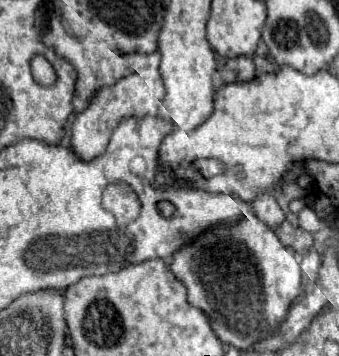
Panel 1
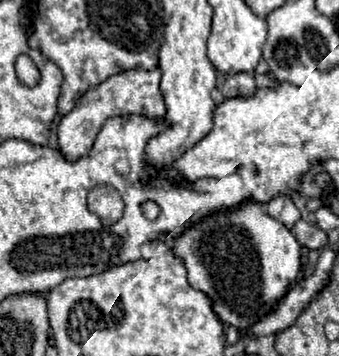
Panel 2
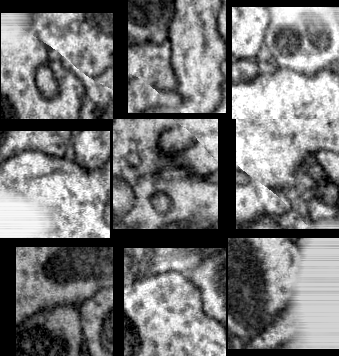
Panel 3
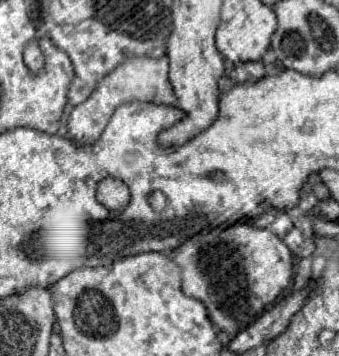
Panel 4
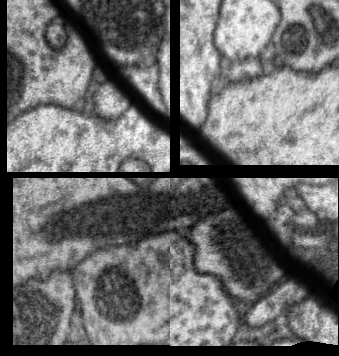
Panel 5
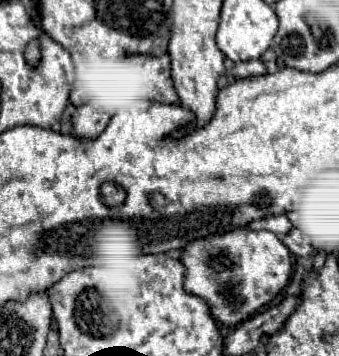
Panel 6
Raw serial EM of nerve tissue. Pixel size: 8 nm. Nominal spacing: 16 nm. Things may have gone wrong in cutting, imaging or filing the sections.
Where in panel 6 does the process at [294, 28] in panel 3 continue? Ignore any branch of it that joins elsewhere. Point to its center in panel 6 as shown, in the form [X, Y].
[312, 37]

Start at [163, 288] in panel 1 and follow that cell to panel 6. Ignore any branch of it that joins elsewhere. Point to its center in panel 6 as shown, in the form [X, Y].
[135, 311]

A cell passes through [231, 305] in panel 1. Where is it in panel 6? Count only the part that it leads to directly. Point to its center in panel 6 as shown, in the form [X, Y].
[239, 272]

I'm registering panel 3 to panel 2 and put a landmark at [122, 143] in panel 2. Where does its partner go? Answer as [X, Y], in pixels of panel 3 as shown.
[133, 136]

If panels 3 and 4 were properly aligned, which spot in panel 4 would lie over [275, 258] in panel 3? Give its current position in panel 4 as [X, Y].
[262, 255]

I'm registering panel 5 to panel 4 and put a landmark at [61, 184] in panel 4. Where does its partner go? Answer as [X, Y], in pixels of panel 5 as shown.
[81, 165]

